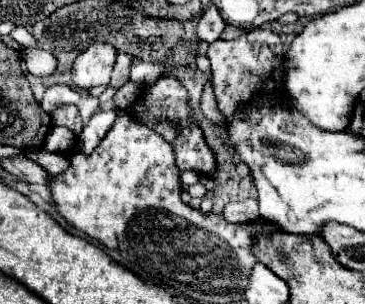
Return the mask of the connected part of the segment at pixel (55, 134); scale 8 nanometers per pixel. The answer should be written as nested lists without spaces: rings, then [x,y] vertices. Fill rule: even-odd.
[[[53,126],[45,138],[45,150],[49,152],[67,152],[75,144],[75,132],[65,126]]]

